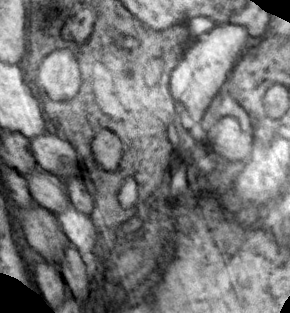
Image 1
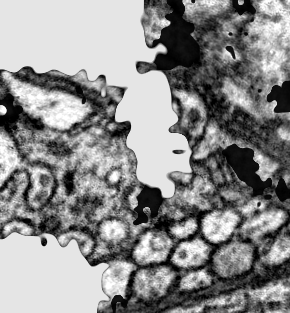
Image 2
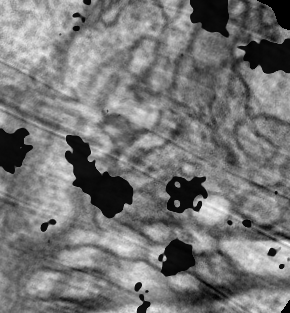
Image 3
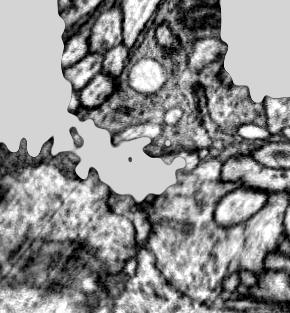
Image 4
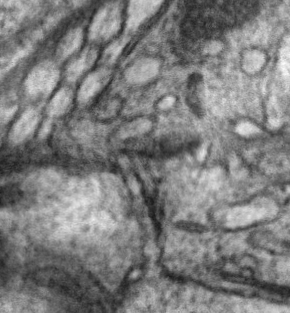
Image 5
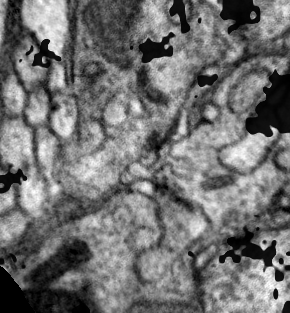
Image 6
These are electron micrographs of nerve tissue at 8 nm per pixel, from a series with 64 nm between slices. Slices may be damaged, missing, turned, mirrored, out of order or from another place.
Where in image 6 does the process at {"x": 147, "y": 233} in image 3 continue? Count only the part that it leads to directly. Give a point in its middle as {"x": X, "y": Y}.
{"x": 63, "y": 121}

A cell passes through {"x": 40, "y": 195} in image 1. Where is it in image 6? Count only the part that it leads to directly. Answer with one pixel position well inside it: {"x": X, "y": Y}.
{"x": 37, "y": 112}

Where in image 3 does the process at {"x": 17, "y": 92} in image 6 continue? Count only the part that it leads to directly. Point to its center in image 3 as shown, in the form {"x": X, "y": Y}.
{"x": 186, "y": 281}

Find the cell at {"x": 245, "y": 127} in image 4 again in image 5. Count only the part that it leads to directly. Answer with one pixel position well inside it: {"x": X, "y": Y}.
{"x": 244, "y": 128}

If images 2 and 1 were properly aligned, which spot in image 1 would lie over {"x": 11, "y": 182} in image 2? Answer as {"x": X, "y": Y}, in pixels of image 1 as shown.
{"x": 127, "y": 17}

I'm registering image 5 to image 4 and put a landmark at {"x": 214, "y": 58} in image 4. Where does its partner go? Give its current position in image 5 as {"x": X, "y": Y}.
{"x": 216, "y": 55}

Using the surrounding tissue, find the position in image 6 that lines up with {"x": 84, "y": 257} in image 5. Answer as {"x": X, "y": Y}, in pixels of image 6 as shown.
{"x": 151, "y": 277}

